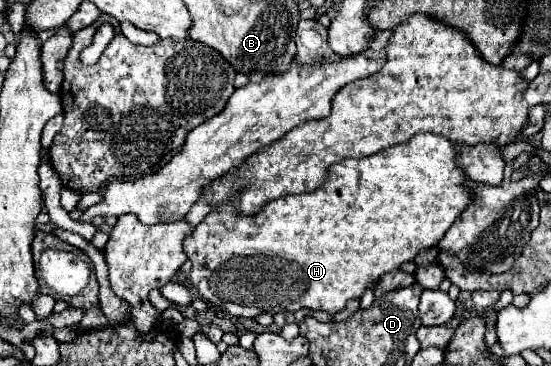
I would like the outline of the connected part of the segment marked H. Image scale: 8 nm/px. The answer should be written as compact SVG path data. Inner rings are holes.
M415 134L409 142L405 144L395 144L383 152L377 152L373 156L361 158L361 160L343 160L337 162L329 168L329 178L327 182L317 188L311 194L299 194L299 196L285 196L285 198L277 198L271 200L263 206L261 212L253 214L253 216L245 216L241 212L235 212L235 208L231 204L221 204L217 208L211 210L211 214L207 214L205 220L195 226L195 230L183 241L183 247L188 259L193 262L193 270L191 270L191 284L201 292L203 300L217 304L219 308L225 308L225 312L233 318L255 318L261 312L267 314L277 314L283 310L295 312L299 308L311 308L311 310L323 310L327 314L337 314L339 310L345 308L347 300L351 298L359 298L365 290L365 286L369 282L379 280L383 274L397 270L403 262L409 262L415 258L415 254L423 248L431 248L439 242L439 238L443 238L443 234L449 230L449 226L457 220L457 216L467 208L469 198L471 198L471 190L463 186L465 182L465 174L459 172L459 168L455 166L455 144L443 136L437 134Z

